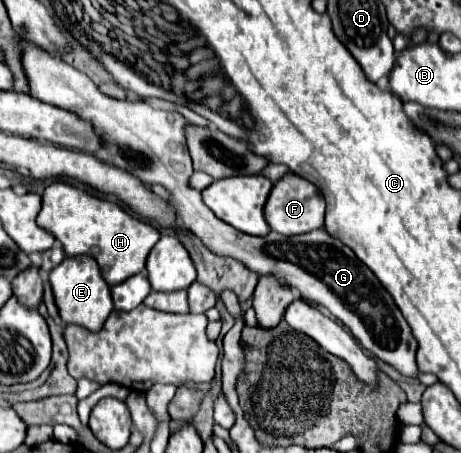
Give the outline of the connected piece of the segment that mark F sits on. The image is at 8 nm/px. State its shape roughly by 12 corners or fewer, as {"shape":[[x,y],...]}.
{"shape":[[287,172],[271,190],[265,220],[295,236],[323,228],[325,198]]}

